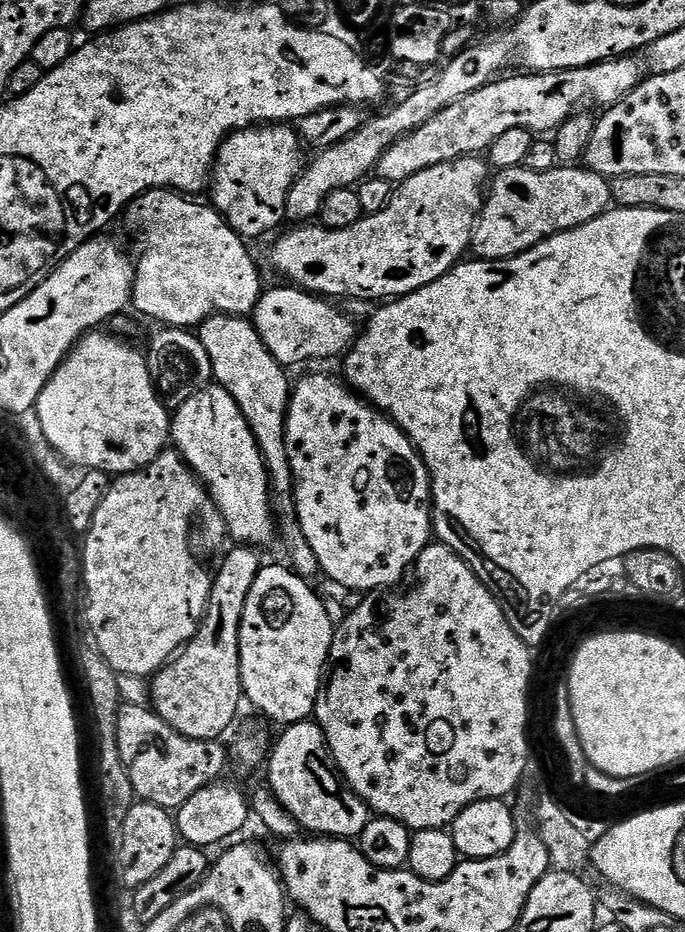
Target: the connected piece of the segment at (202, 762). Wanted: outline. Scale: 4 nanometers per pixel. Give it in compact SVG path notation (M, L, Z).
M121 703L115 713L114 743L118 746L120 761L128 772L130 782L134 786L137 797L145 804L153 804L159 808L178 810L198 790L217 783L228 764L228 752L223 748L220 740L199 740L198 738L186 738L178 734L149 706L134 706Z

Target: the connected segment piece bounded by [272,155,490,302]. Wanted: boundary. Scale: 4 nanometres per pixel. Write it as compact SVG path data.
M479 155L463 156L454 162L442 162L442 166L430 166L430 170L422 170L418 174L411 176L408 180L399 181L398 187L393 191L390 202L382 210L361 216L358 222L354 222L354 226L325 228L324 225L319 222L300 222L292 226L289 232L281 231L279 235L275 237L277 240L276 245L272 248L272 264L288 279L285 281L291 282L293 285L303 288L305 292L311 292L321 298L349 296L352 300L387 302L395 297L410 294L414 290L422 290L422 286L430 286L430 282L442 278L455 264L459 264L465 259L466 253L472 246L472 235L476 233L480 210L484 206L484 196L482 193L485 191L489 180L490 165L487 159L481 158Z

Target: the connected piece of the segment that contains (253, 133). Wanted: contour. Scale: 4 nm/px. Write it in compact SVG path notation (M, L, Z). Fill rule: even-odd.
M287 123L243 128L240 132L233 132L224 141L224 145L216 156L216 164L212 167L210 204L238 235L245 238L264 236L267 232L275 233L281 227L279 224L285 223L290 186L294 186L294 182L300 177L302 171L300 148L302 149L302 141L297 129Z

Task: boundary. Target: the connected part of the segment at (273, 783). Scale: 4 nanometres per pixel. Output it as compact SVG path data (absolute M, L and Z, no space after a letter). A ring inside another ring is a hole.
M315 719L299 720L297 724L289 724L276 740L276 745L271 745L270 755L267 757L268 784L267 787L276 796L277 802L295 818L297 825L304 828L305 833L315 834L320 838L359 838L362 830L370 819L370 809L357 792L347 787L336 766L336 759L328 748L322 730L316 725Z

